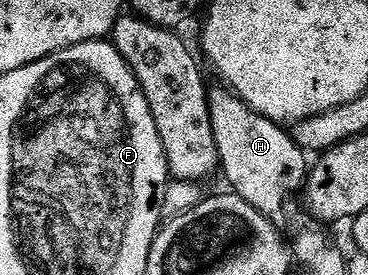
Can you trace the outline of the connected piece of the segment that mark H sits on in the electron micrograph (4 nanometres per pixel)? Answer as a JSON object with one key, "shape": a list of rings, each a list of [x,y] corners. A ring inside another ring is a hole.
{"shape":[[[221,88],[209,90],[212,135],[216,139],[216,147],[218,148],[221,176],[226,176],[226,181],[230,184],[227,186],[237,193],[240,199],[244,199],[252,207],[256,207],[256,211],[263,213],[269,221],[283,223],[282,221],[288,220],[294,213],[293,207],[286,205],[290,201],[290,196],[297,189],[299,192],[306,184],[308,176],[307,154],[295,143],[293,136],[287,130],[286,133],[282,130],[285,128],[279,122],[270,121],[264,115],[255,113],[229,88]]]}

